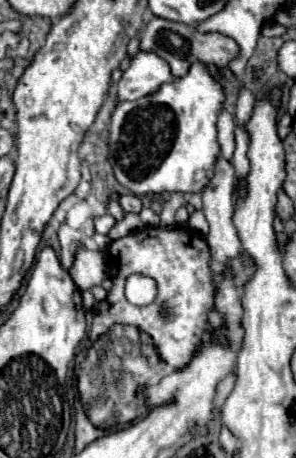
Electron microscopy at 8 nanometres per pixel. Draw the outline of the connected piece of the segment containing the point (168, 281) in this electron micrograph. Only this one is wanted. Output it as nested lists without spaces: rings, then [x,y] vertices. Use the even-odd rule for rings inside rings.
[[[142,227],[126,237],[110,241],[106,247],[108,275],[112,279],[112,289],[104,301],[94,303],[92,307],[92,326],[88,332],[91,342],[96,341],[110,325],[136,325],[146,331],[160,353],[160,359],[179,370],[190,363],[196,353],[196,347],[202,341],[206,329],[206,315],[212,305],[214,287],[210,281],[210,251],[204,241],[192,229],[160,229],[160,227]],[[132,273],[150,275],[158,283],[158,297],[148,307],[136,307],[124,297],[124,281]]]

